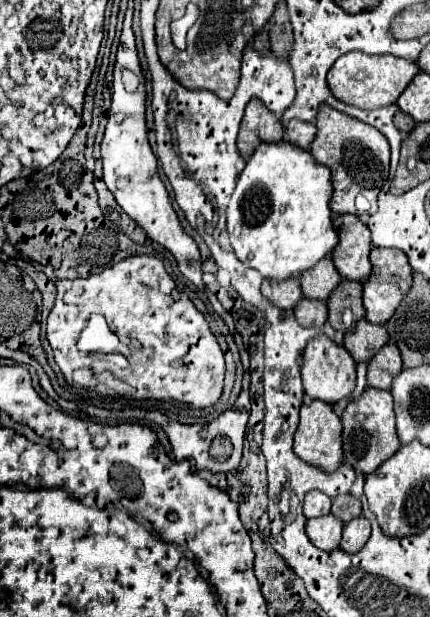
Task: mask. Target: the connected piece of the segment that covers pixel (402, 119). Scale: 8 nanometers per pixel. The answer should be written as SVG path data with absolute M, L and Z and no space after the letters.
M398 111L396 115L394 115L394 125L400 129L400 131L404 131L404 133L408 133L408 131L412 131L414 129L414 121L404 113L404 111Z

